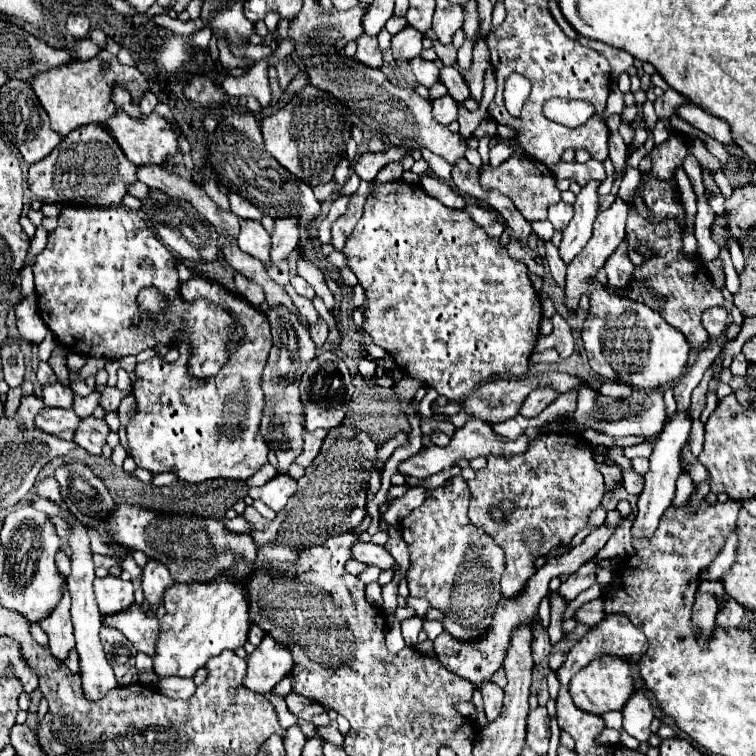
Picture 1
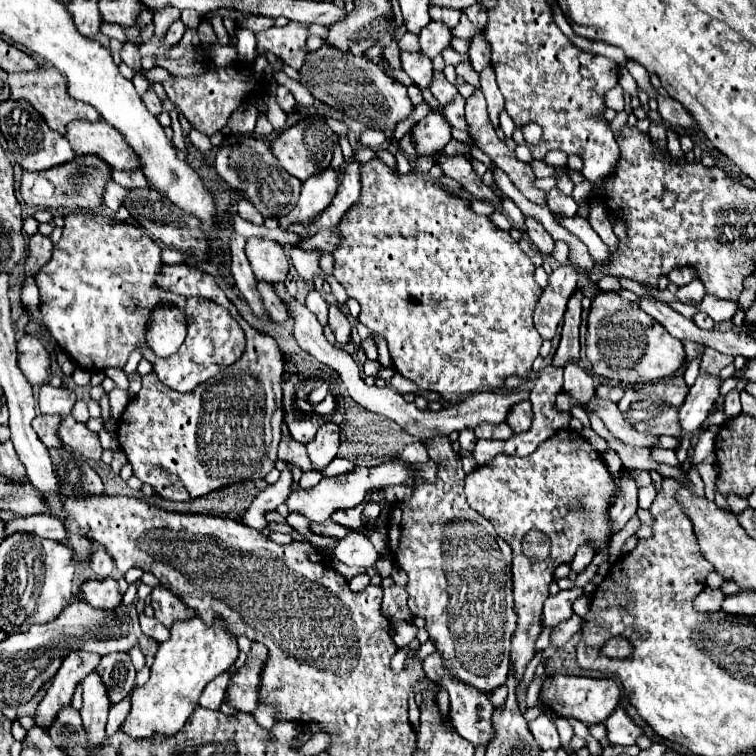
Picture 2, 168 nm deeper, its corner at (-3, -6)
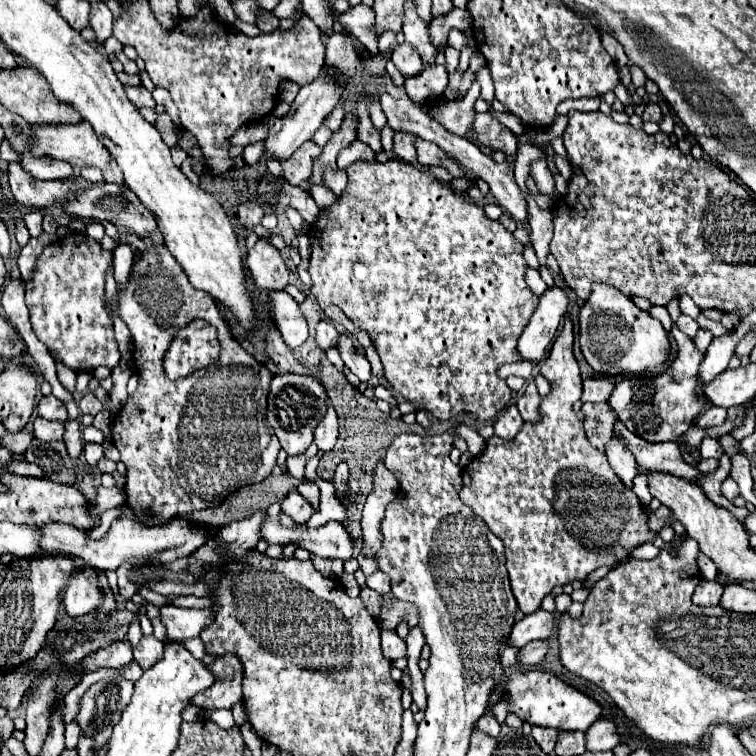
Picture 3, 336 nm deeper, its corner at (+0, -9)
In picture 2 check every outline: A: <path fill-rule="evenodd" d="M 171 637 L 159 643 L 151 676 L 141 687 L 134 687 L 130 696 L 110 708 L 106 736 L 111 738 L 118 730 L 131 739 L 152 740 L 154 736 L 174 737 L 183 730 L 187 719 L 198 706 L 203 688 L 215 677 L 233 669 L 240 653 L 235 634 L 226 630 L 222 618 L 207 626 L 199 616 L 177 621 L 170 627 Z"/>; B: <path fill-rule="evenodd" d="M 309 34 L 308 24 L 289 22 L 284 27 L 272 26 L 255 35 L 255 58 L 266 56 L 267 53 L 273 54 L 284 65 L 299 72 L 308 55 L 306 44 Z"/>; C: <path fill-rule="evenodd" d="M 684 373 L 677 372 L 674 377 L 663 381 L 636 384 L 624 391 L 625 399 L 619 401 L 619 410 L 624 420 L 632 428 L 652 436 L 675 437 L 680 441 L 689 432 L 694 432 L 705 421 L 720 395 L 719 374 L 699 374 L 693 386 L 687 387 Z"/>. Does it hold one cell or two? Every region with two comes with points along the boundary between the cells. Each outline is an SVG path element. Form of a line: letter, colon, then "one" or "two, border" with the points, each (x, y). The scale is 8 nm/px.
A: two, border (130, 696), (130, 706), (118, 727), (119, 729)
B: one
C: two, border (689, 387), (678, 409), (680, 428), (678, 437)

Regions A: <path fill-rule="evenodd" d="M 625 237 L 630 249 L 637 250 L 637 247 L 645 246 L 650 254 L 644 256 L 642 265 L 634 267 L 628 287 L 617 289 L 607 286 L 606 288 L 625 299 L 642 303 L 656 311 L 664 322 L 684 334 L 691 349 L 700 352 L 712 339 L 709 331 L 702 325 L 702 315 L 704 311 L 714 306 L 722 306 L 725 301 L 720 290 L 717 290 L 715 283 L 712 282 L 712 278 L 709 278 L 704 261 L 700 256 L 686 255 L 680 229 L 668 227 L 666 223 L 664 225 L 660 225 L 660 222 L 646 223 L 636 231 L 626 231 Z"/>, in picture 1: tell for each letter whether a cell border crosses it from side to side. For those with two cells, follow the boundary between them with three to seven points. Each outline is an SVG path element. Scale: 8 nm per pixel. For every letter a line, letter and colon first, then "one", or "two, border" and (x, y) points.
A: one

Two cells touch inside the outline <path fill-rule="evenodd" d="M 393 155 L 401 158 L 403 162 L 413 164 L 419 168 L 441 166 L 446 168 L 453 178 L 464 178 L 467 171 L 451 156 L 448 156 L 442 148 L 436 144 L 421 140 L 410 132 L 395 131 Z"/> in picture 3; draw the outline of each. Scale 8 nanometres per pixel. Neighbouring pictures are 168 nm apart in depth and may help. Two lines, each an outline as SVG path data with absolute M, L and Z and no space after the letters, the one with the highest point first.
M395 131L393 137L393 155L401 158L403 162L408 162L408 164L421 168L421 165L418 163L416 138L417 136L414 136L410 132Z
M416 138L416 151L418 154L418 163L421 168L441 166L446 168L453 178L464 178L467 176L467 171L458 164L451 156L448 156L442 148L437 147L436 144Z

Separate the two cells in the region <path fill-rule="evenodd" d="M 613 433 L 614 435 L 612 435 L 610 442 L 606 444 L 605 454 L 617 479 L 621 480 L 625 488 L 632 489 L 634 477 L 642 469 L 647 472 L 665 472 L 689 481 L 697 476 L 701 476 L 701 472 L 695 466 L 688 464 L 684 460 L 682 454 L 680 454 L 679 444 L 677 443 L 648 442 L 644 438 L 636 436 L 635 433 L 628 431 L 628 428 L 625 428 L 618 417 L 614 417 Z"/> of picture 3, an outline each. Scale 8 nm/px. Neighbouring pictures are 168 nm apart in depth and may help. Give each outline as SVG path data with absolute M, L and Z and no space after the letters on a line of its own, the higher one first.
M614 417L613 433L635 456L640 470L665 472L689 481L701 476L701 472L695 466L684 460L677 443L648 442L628 431L618 417Z
M615 435L606 444L605 454L617 479L621 480L625 488L632 489L634 477L640 471L635 456Z

